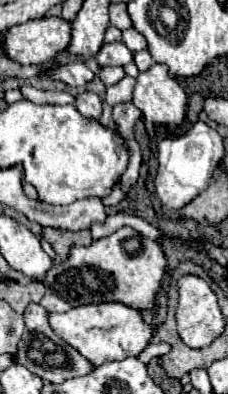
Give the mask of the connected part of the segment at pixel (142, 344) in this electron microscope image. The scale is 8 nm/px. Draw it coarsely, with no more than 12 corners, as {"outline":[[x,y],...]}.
{"outline":[[121,302],[49,314],[93,366],[139,356],[153,328]]}

